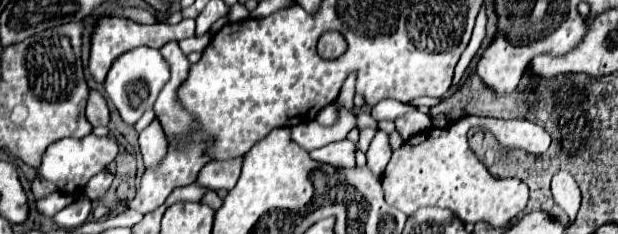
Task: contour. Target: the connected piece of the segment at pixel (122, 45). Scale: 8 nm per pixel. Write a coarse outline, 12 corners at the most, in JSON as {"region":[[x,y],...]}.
{"region":[[101,16],[91,34],[89,72],[103,82],[129,48],[161,48],[195,36],[195,20],[139,24]]}

